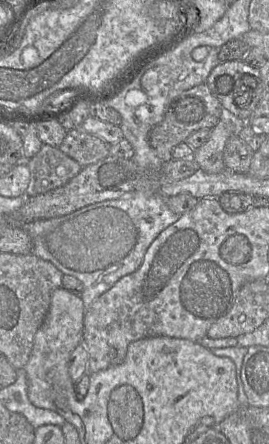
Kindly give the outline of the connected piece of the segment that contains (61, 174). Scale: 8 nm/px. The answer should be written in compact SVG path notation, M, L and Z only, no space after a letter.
M43 144L40 151L27 161L30 182L26 197L57 189L79 174L82 166L59 147Z

